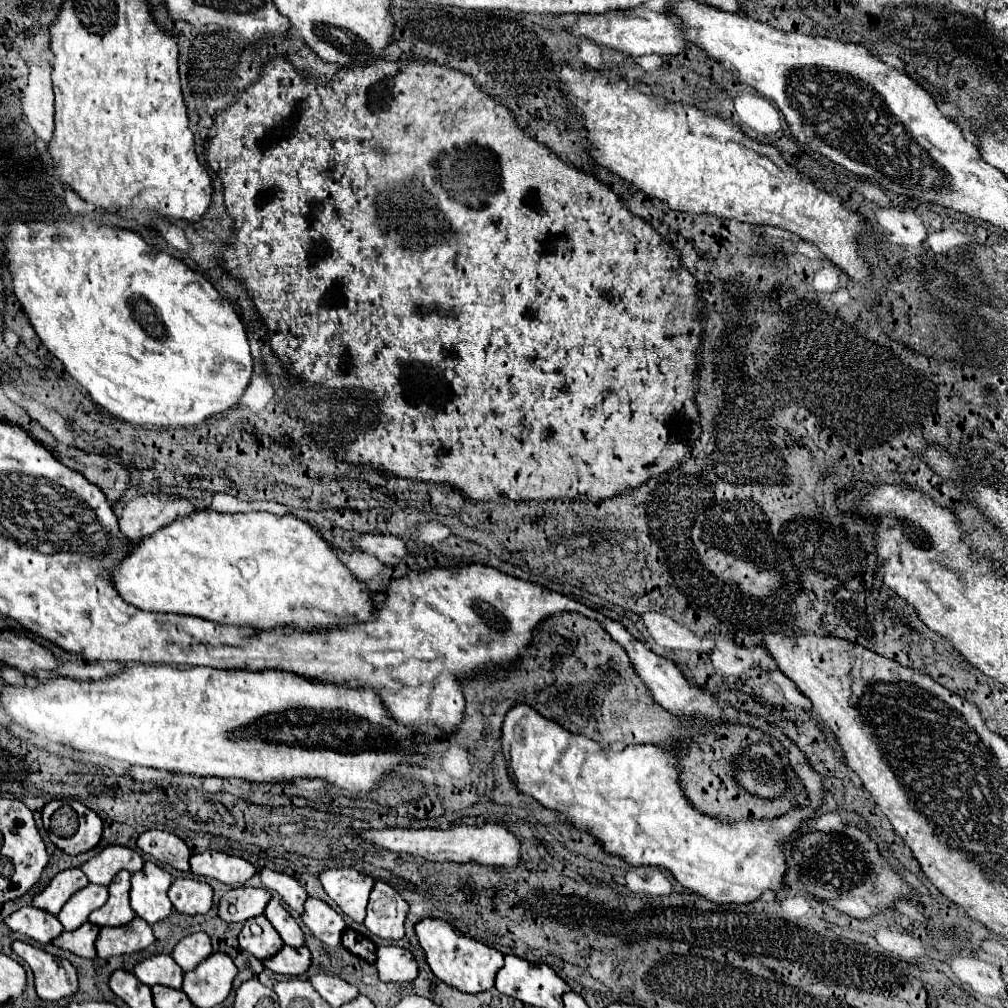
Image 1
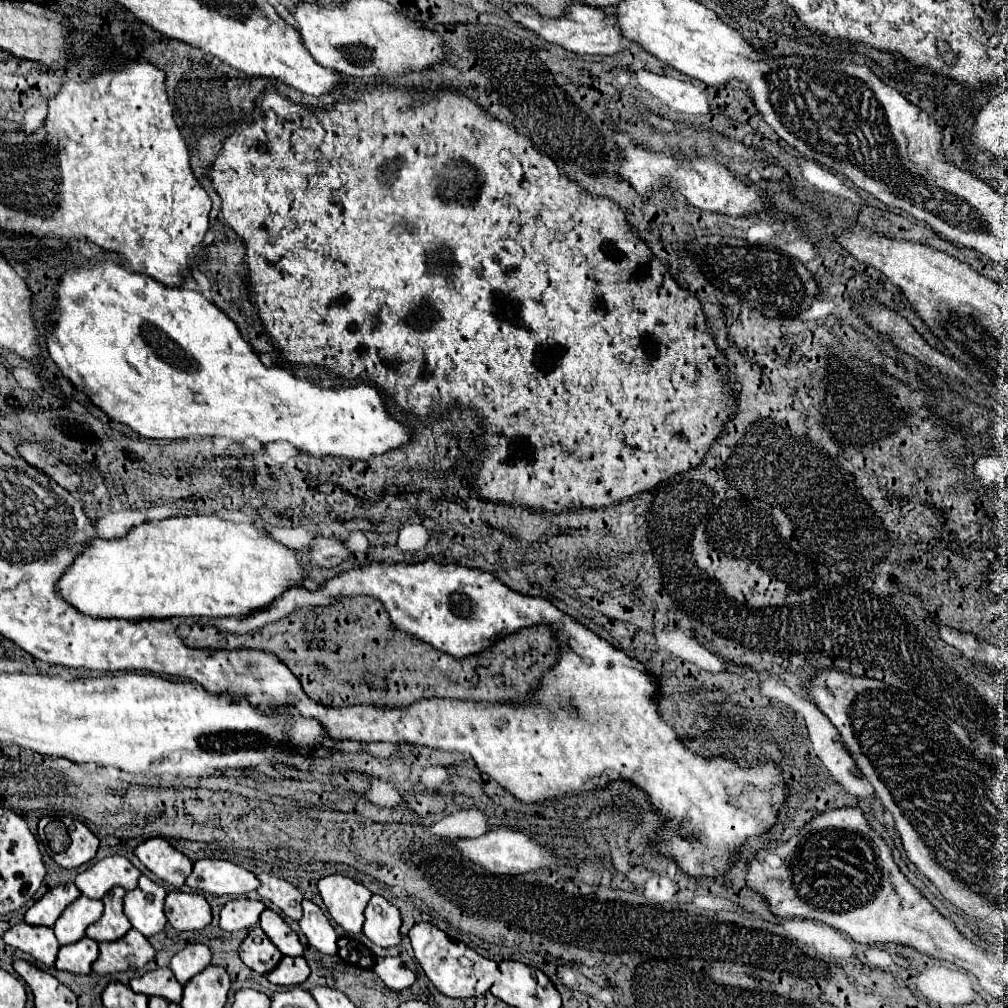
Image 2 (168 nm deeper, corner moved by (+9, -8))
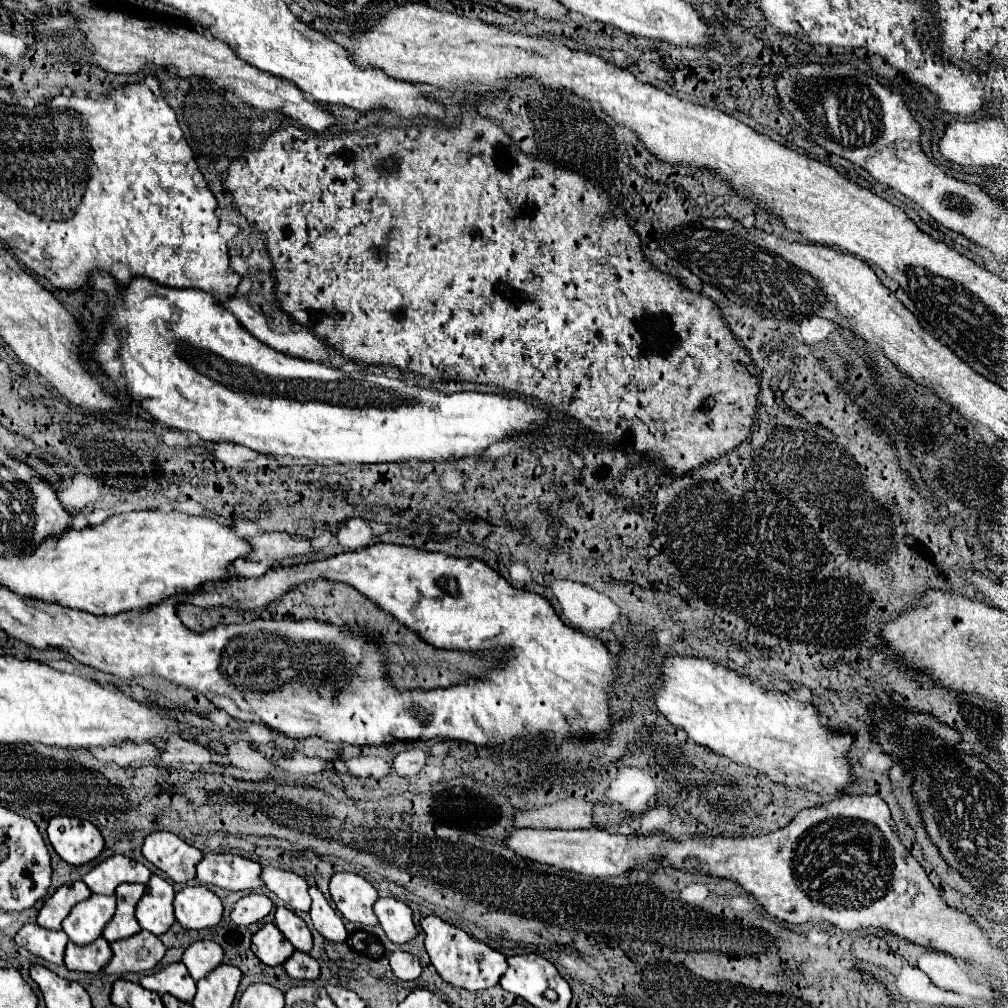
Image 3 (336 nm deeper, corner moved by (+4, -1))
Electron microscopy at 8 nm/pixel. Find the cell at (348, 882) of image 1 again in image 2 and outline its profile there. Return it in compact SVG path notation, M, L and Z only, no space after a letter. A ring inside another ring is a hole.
M328 875L318 881L318 891L330 917L348 933L360 933L364 909L372 893L344 875Z

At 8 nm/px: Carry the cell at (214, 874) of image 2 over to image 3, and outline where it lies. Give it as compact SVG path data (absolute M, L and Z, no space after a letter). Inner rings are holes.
M207 854L197 864L197 880L223 890L255 890L261 882L261 866L233 854Z

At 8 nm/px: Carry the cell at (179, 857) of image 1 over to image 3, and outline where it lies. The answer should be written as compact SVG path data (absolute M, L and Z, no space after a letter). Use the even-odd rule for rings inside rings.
M153 832L145 838L143 856L167 878L185 884L195 878L195 866L205 854L171 832Z

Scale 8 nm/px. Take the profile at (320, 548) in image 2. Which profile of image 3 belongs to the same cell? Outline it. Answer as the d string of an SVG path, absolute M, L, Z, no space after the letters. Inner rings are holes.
M261 532L257 536L247 538L247 544L251 546L249 556L237 558L229 564L227 572L231 572L233 576L257 578L263 576L263 572L275 568L283 558L313 550L309 540L291 538L285 532Z

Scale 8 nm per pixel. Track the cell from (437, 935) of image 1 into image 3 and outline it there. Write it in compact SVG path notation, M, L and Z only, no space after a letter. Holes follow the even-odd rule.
M437 916L423 918L421 928L425 932L425 948L429 952L431 964L435 966L435 970L445 982L449 982L455 988L465 988L465 990L485 990L485 988L499 984L501 976L507 970L507 960L501 952L467 936L461 928L451 926ZM477 956L481 956L481 960L477 960Z

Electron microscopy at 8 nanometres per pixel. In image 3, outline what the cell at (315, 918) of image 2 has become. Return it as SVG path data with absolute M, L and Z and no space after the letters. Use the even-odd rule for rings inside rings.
M315 886L309 888L309 894L313 898L313 904L311 904L311 910L309 910L309 916L313 920L313 926L315 930L331 940L331 942L345 942L347 938L347 930L343 926L343 920L335 914L335 910L329 906L327 898L323 896L323 892Z

